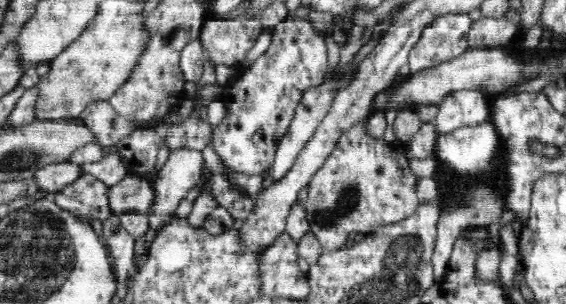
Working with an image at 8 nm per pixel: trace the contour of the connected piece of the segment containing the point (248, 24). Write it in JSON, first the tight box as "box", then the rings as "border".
{"box":[199,16,259,66],"border":[[[239,16],[236,19],[209,18],[199,32],[203,49],[207,50],[212,66],[220,63],[240,65],[259,34],[258,19]]]}

